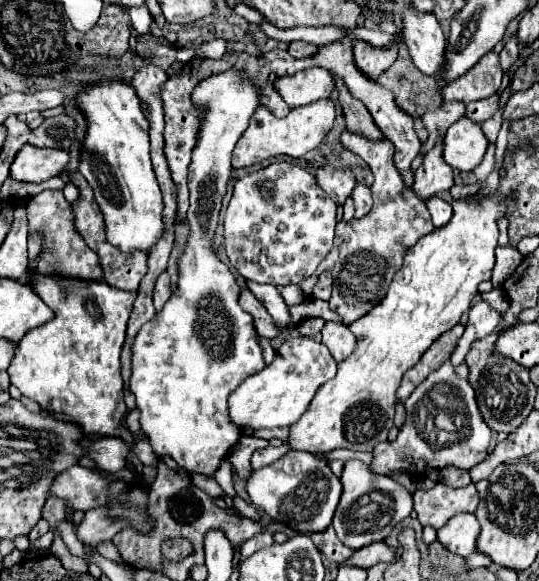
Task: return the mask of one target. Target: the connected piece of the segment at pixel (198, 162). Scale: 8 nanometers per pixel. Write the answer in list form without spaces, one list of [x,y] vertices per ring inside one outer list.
[[[227,70],[225,74],[203,80],[195,88],[193,100],[197,106],[203,108],[203,120],[201,132],[197,136],[197,146],[193,150],[193,160],[189,164],[189,236],[185,250],[177,260],[177,290],[155,314],[155,318],[143,324],[143,328],[139,328],[139,334],[135,336],[131,354],[131,392],[135,394],[137,408],[141,410],[141,430],[147,434],[153,452],[159,446],[163,454],[171,456],[179,464],[179,468],[187,470],[189,474],[215,476],[229,450],[241,438],[241,428],[235,428],[235,424],[231,424],[227,412],[227,398],[245,378],[265,368],[259,334],[255,332],[251,314],[243,312],[243,308],[239,306],[241,288],[235,282],[229,266],[225,266],[213,250],[213,234],[217,228],[225,188],[231,178],[231,152],[241,134],[245,132],[251,114],[259,106],[259,92],[249,78],[241,78],[237,70]]]

